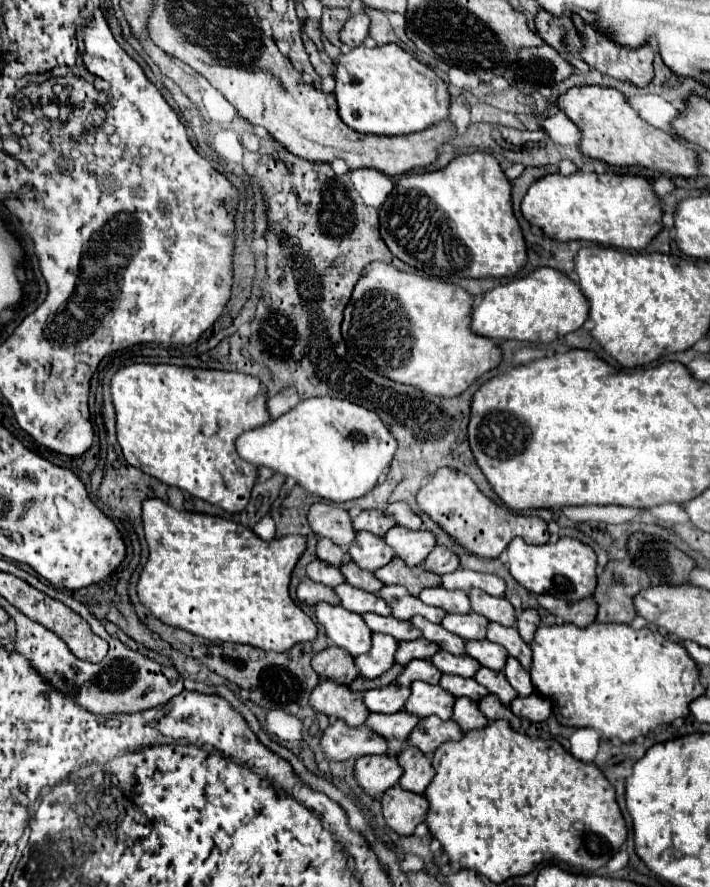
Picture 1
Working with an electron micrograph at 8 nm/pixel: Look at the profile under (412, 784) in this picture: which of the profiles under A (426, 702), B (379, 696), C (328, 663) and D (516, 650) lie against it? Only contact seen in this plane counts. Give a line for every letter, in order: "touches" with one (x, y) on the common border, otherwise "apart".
A: apart
B: apart
C: apart
D: apart

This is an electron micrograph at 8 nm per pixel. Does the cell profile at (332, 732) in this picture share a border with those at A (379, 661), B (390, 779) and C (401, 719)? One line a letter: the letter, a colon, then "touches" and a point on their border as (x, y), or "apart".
A: apart
B: touches (369, 755)
C: touches (375, 732)

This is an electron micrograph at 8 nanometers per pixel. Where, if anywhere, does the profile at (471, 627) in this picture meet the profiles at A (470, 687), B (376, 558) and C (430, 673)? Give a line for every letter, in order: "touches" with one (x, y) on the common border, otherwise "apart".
A: apart
B: apart
C: apart

